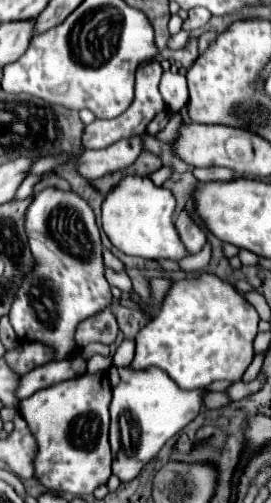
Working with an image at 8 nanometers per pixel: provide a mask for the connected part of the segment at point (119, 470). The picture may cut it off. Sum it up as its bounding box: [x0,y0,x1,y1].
[110,367,232,481]

